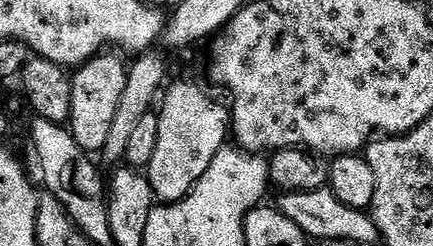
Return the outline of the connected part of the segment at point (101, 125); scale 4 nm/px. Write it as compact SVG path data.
M102 53L82 63L72 72L71 117L67 127L75 141L85 152L99 153L107 145L115 109L119 109L119 97L123 97L126 64L121 64L122 56L117 53Z

